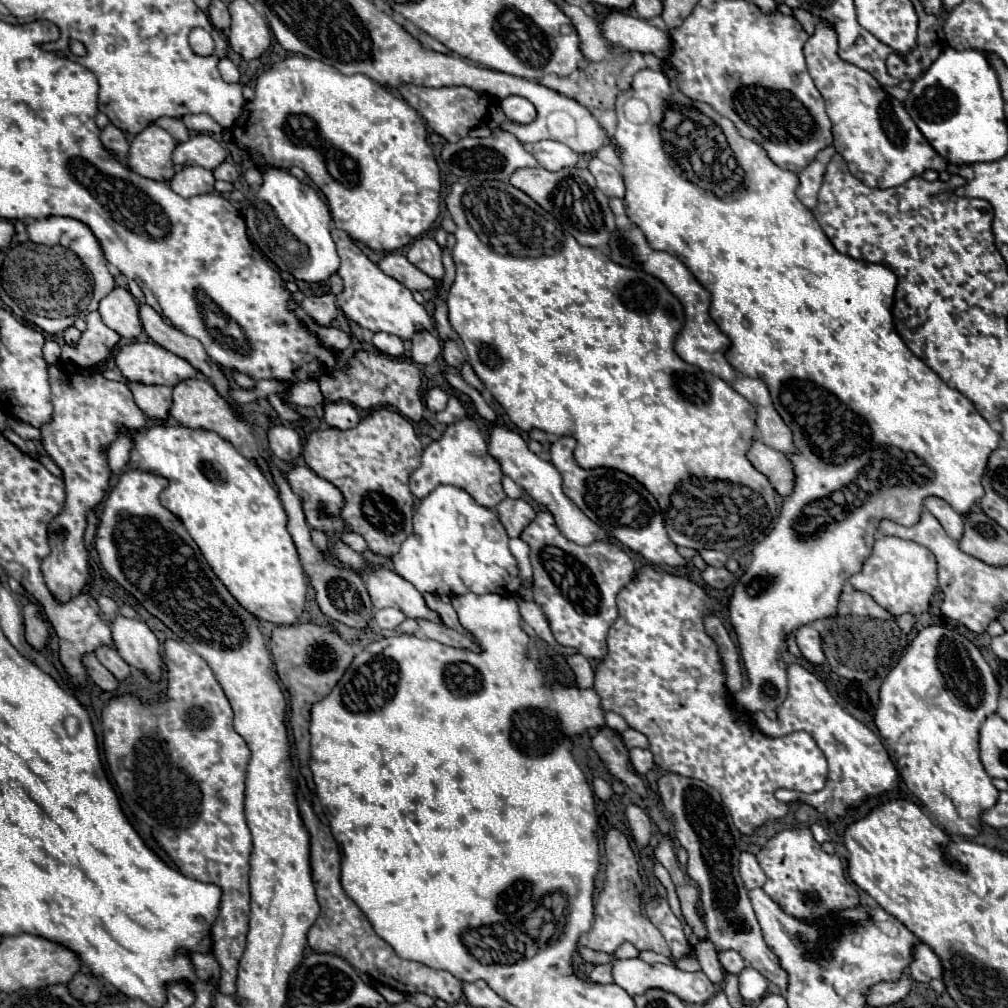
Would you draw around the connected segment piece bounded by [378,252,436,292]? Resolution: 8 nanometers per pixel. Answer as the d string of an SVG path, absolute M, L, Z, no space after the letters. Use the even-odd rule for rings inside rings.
M384 254L378 266L382 272L404 284L408 290L436 290L436 280L418 270L414 264L410 264L404 254Z

